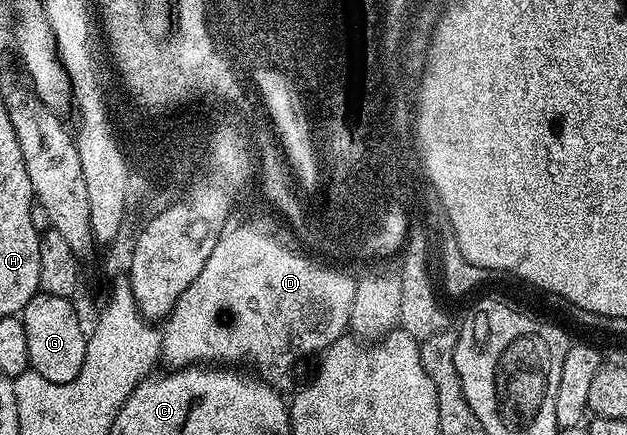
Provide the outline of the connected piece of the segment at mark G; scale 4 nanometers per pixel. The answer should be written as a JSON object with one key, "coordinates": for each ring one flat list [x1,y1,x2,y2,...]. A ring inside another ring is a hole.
{"coordinates":[[39,291,19,315,27,331,29,369,43,379,51,379,51,383,71,383,83,367,87,329,81,326,81,317,72,304,70,298]]}

